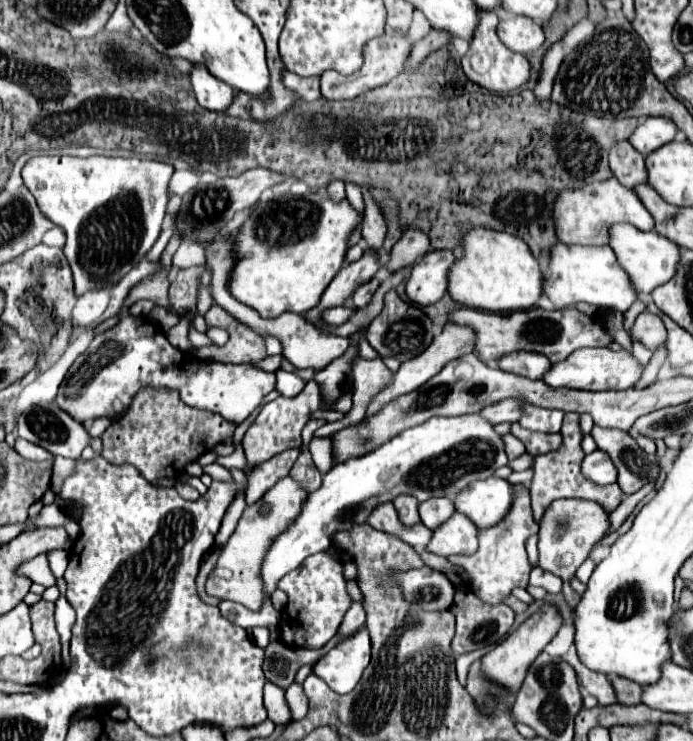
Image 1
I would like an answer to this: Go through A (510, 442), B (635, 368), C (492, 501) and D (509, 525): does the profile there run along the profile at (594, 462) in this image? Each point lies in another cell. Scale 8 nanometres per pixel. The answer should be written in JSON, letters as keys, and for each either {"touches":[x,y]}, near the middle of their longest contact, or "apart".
{"A":"apart","B":"apart","C":"apart","D":"apart"}

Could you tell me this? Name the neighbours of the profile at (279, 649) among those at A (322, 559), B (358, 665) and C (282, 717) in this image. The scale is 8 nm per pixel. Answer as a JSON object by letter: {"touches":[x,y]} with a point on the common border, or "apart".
{"A":{"touches":[305,646]},"B":{"touches":[327,652]},"C":{"touches":[275,684]}}

